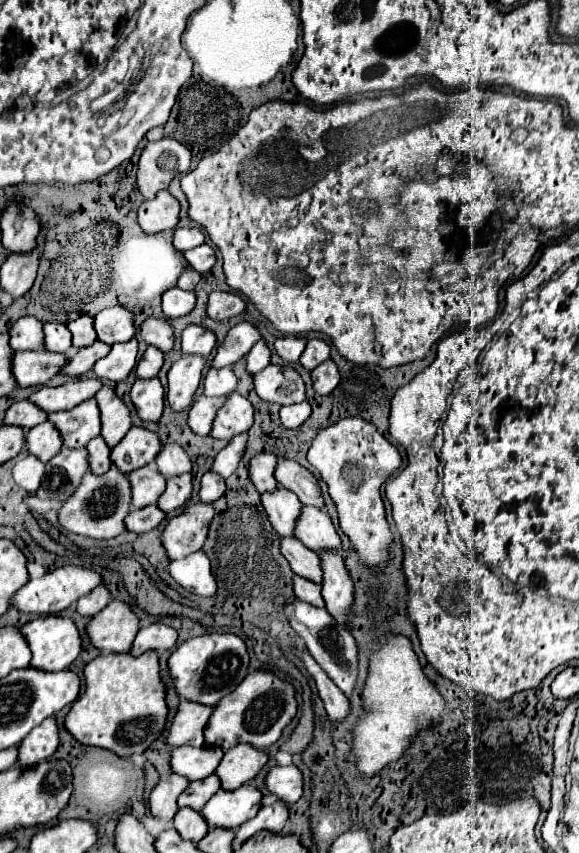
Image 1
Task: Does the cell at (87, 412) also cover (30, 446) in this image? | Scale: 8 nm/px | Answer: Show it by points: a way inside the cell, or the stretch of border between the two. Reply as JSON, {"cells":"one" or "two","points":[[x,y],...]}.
{"cells":"two","points":[[46,421],[49,421],[50,425],[53,425],[54,429],[56,429],[56,431],[58,432],[58,437],[61,437],[62,440],[62,447]]}

